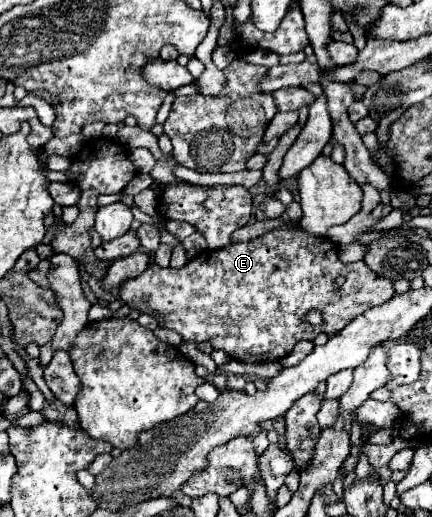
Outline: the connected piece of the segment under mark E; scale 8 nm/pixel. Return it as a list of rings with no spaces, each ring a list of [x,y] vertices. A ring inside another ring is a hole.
[[[287,220],[261,238],[249,242],[231,242],[221,250],[203,250],[179,270],[171,266],[159,268],[157,264],[149,264],[143,274],[127,280],[119,288],[119,294],[129,308],[151,312],[153,316],[157,314],[155,318],[159,326],[179,332],[183,340],[209,342],[215,350],[223,350],[233,360],[255,364],[277,362],[291,354],[299,340],[315,340],[319,332],[329,336],[341,332],[351,318],[363,314],[367,308],[387,302],[395,294],[395,288],[393,280],[377,276],[363,260],[343,264],[339,260],[337,244],[325,236],[305,232],[299,222]],[[339,276],[345,276],[343,286],[337,286],[335,282]],[[313,310],[323,314],[321,326],[305,322],[305,316]]]

